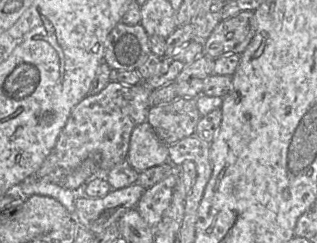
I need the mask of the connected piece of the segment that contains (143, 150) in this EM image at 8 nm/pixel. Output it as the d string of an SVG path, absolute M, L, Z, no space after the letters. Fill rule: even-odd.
M148 122L133 129L126 161L139 173L169 161L168 146L159 139Z

